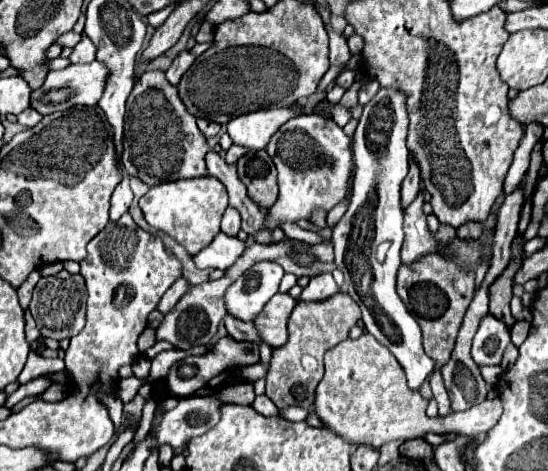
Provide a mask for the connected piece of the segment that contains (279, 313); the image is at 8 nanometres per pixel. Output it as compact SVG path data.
M275 294L263 308L263 314L255 318L257 330L263 334L263 342L279 348L287 344L287 320L295 308L295 300L289 294Z

